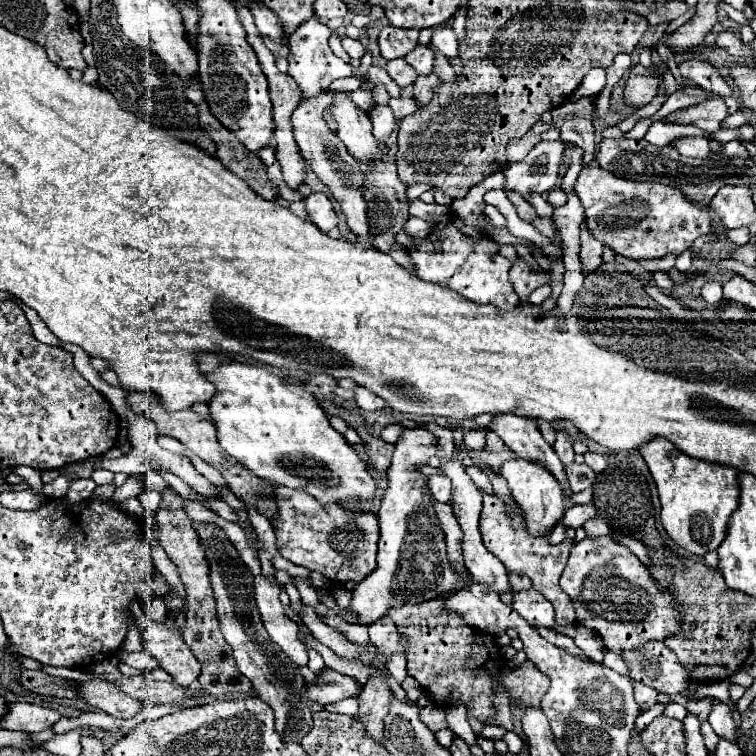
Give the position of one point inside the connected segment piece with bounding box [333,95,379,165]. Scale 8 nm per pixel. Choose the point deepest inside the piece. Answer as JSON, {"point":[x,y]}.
{"point":[353,126]}

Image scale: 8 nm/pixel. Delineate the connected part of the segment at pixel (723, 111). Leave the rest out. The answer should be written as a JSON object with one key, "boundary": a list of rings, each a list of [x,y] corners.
{"boundary":[[[715,97],[715,99],[707,99],[699,105],[681,109],[675,113],[675,117],[667,117],[667,119],[683,123],[683,125],[695,125],[703,131],[715,133],[719,129],[721,121],[727,117],[727,113],[729,113],[729,109],[725,105],[725,101],[721,97]]]}

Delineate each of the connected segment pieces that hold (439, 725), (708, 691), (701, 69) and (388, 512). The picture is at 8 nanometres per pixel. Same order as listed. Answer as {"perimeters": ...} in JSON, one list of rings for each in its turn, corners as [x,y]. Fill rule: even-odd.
{"perimeters":[[[[435,703],[427,705],[427,707],[421,711],[421,721],[423,721],[429,729],[433,729],[433,733],[447,727],[445,710],[437,707]]],[[[720,681],[712,685],[707,685],[695,692],[695,697],[699,699],[703,699],[709,696],[715,697],[727,704],[730,707],[731,711],[738,713],[738,711],[735,709],[735,707],[732,705],[730,701],[729,685],[730,683],[726,681]]],[[[685,59],[685,61],[681,61],[679,63],[679,73],[681,73],[681,77],[695,81],[697,85],[701,85],[709,91],[715,91],[715,93],[725,95],[725,97],[733,95],[733,89],[729,87],[729,83],[721,75],[721,71],[717,67],[713,67],[711,63],[703,61],[703,59]]],[[[407,429],[395,443],[391,467],[387,469],[389,487],[381,499],[379,509],[379,551],[377,567],[353,589],[351,609],[359,615],[359,623],[373,623],[385,615],[393,605],[423,603],[441,593],[449,593],[465,587],[465,579],[459,577],[447,561],[447,549],[443,531],[439,529],[435,509],[427,495],[427,477],[417,471],[417,465],[429,463],[433,455],[435,435],[425,429]]]]}

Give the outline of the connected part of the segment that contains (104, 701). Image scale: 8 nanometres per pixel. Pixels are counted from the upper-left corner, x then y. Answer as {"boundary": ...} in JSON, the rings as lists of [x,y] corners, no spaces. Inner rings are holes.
{"boundary":[[[87,681],[81,683],[81,697],[101,711],[119,717],[119,719],[133,719],[141,709],[143,703],[139,699],[133,699],[125,695],[123,691],[117,691],[109,681]]]}

